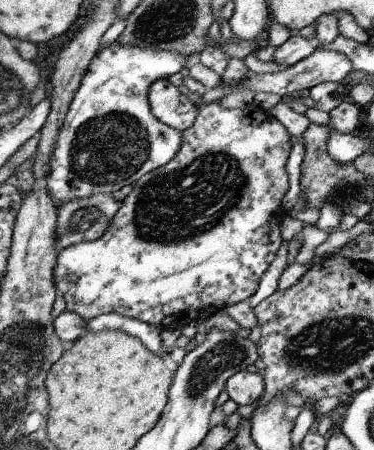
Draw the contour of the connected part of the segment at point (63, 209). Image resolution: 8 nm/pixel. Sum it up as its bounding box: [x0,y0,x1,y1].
[53,193,120,251]

